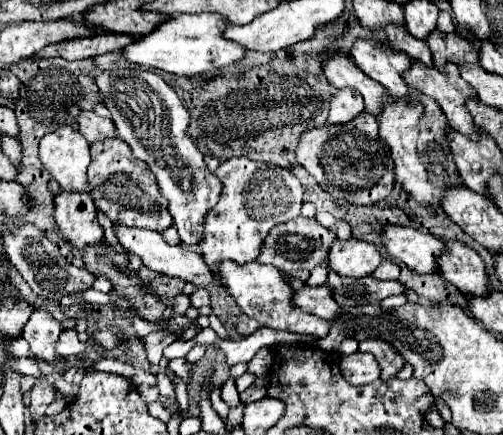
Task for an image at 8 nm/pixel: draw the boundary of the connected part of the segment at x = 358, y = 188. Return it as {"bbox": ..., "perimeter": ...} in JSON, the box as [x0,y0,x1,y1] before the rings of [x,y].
{"bbox":[296,112,394,204],"perimeter":[[[366,112],[344,126],[324,124],[304,130],[296,146],[296,160],[316,178],[322,190],[350,204],[374,204],[384,200],[394,188],[394,160],[390,158],[388,146],[378,136],[376,116]]]}

